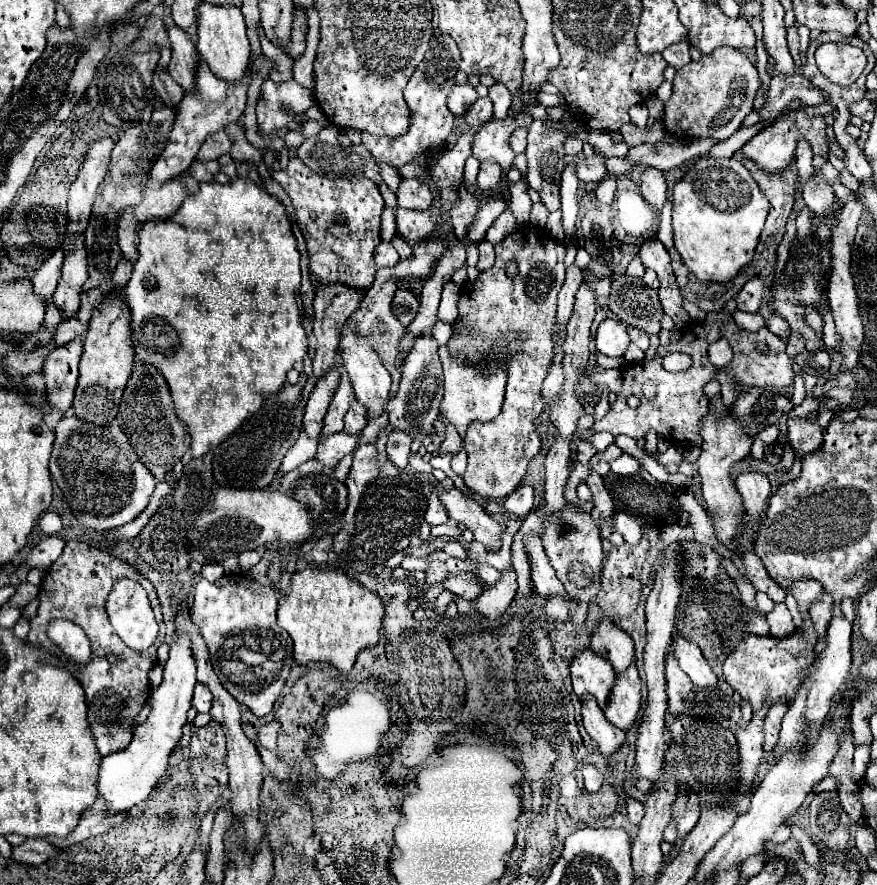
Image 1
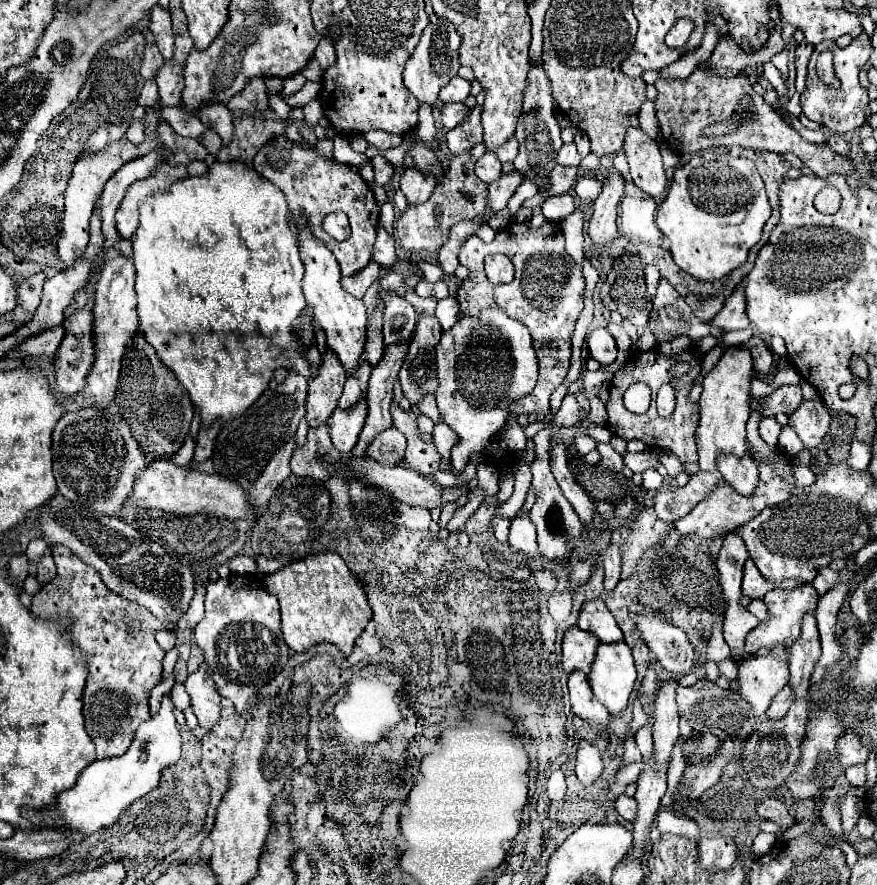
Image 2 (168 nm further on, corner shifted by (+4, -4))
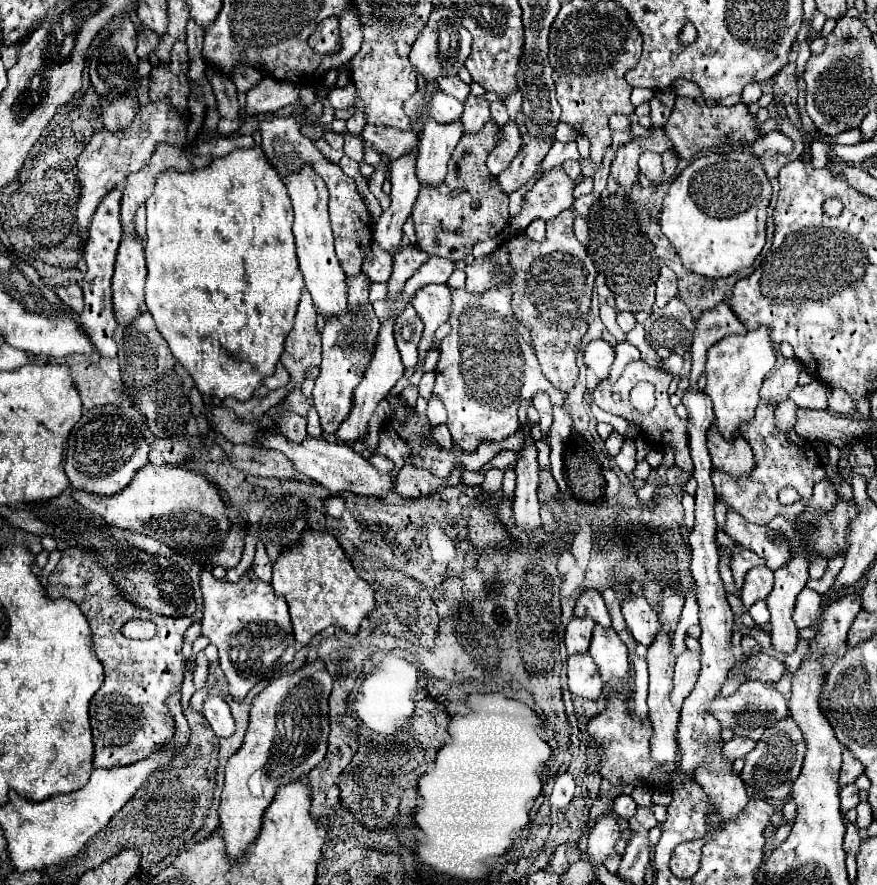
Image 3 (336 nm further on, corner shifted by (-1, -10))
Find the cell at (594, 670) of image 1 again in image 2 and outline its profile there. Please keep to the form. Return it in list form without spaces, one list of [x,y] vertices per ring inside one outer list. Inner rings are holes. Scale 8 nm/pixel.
[[[578,625],[570,627],[564,633],[562,639],[562,665],[566,673],[572,671],[584,671],[586,675],[590,673],[590,665],[594,661],[596,655],[596,647],[600,641],[596,641],[596,637],[592,637],[592,633],[582,631]]]

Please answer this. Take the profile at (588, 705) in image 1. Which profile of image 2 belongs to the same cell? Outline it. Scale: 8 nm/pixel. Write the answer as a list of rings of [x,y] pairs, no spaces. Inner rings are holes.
[[[584,673],[568,675],[568,693],[572,711],[578,717],[582,717],[596,731],[604,731],[608,727],[612,715],[608,709],[604,709],[604,705],[600,705],[600,701],[596,701],[596,695],[592,693],[588,677],[584,677]]]

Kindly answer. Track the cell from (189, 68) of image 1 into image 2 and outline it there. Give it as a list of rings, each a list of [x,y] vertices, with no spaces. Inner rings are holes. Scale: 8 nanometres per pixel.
[[[154,5],[150,9],[150,31],[154,35],[154,41],[164,55],[164,59],[172,57],[172,47],[174,47],[174,35],[172,35],[172,21],[168,9]]]

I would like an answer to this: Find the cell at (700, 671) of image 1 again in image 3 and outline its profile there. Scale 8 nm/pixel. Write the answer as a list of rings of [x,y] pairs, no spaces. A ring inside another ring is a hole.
[[[631,597],[621,603],[621,611],[627,623],[627,629],[633,633],[635,641],[643,647],[651,647],[653,639],[659,633],[661,621],[657,613],[649,607],[645,597]]]

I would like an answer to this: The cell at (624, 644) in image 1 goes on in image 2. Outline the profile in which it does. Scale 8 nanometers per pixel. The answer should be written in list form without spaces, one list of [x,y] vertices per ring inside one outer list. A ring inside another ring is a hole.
[[[592,599],[582,605],[578,615],[578,625],[580,629],[592,631],[602,643],[622,641],[622,631],[618,629],[614,617],[610,615],[602,599]]]

